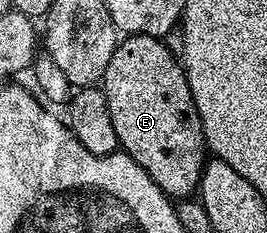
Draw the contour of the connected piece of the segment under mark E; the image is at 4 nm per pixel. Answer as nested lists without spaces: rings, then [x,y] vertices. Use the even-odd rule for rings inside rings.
[[[126,35],[119,40],[108,71],[104,71],[100,88],[108,99],[108,111],[112,115],[112,127],[116,127],[116,139],[121,152],[128,154],[171,199],[190,199],[199,192],[202,184],[202,168],[208,160],[206,140],[202,134],[200,115],[192,99],[185,68],[165,40],[148,35]]]

